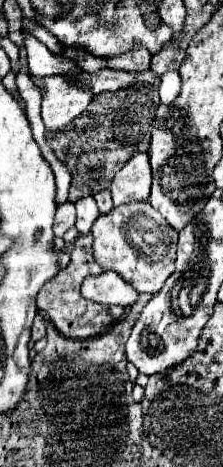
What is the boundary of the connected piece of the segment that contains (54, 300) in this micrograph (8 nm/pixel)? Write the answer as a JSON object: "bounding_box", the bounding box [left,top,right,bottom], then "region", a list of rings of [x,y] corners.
{"bounding_box":[38,235,112,339],"region":[[[80,235],[72,249],[70,249],[70,265],[66,269],[60,269],[50,281],[46,281],[46,285],[40,289],[38,293],[38,309],[44,311],[44,315],[54,323],[54,327],[66,335],[66,337],[72,337],[72,339],[86,339],[86,337],[94,337],[94,335],[100,335],[104,333],[110,325],[112,325],[112,319],[108,315],[108,309],[100,303],[94,303],[94,301],[88,301],[80,295],[80,285],[82,285],[82,279],[88,277],[88,275],[94,275],[94,273],[100,273],[102,267],[94,261],[92,257],[92,235]]]}

